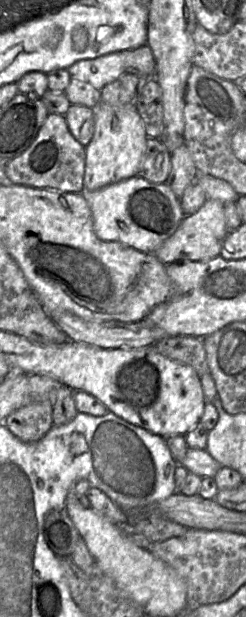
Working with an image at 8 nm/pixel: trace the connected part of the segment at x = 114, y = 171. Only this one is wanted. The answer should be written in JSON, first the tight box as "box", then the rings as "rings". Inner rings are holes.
{"box":[85,101,148,191],"rings":[[[99,101],[91,109],[94,111],[95,130],[91,141],[85,147],[85,191],[95,191],[138,175],[148,138],[136,106],[113,106]]]}

